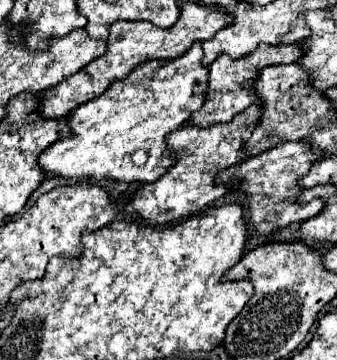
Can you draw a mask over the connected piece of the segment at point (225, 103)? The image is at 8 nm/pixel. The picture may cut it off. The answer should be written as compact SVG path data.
M262 43L256 47L254 53L244 55L240 59L230 59L228 55L220 55L212 65L210 65L210 87L208 87L208 95L206 101L202 105L200 111L196 111L190 119L190 125L216 125L216 123L228 123L236 113L242 113L244 109L248 109L256 99L256 91L254 91L254 83L262 69L268 65L282 65L282 63L296 63L300 57L304 55L304 45L302 43L290 43L290 45L268 45Z

